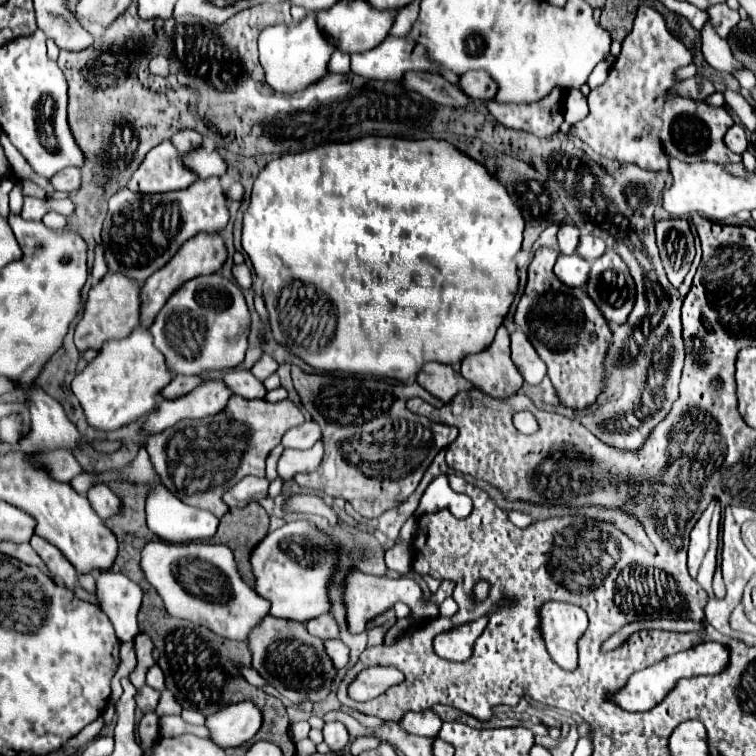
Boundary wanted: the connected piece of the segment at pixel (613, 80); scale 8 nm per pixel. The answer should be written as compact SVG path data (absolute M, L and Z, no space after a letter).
M641 5L637 11L635 37L629 37L629 41L621 43L621 53L613 61L609 77L603 85L597 89L591 89L589 93L589 115L573 125L573 135L579 137L583 143L587 143L595 153L615 159L621 163L633 163L641 169L649 171L667 171L667 155L675 157L679 161L695 163L695 161L715 161L715 163L739 163L741 155L729 151L723 143L723 135L733 125L733 117L729 115L727 107L713 107L699 99L679 97L671 95L671 89L675 87L675 71L683 65L691 63L691 57L681 57L681 51L685 53L685 47L673 37L665 23L665 17L647 5Z

